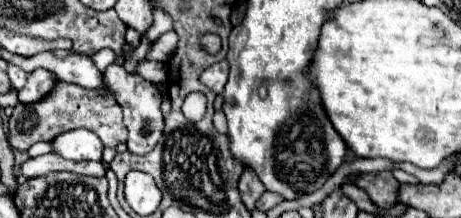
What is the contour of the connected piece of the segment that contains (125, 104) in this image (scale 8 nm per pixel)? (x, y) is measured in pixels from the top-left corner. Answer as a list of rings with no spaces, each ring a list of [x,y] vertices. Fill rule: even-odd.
[[[112,64],[106,68],[104,84],[108,86],[108,90],[112,90],[116,94],[116,102],[122,106],[124,124],[128,128],[128,150],[132,150],[134,154],[148,154],[164,132],[164,118],[162,118],[162,110],[160,110],[162,96],[156,92],[152,82],[146,82],[138,74],[134,74],[134,76],[128,74],[118,64]]]

